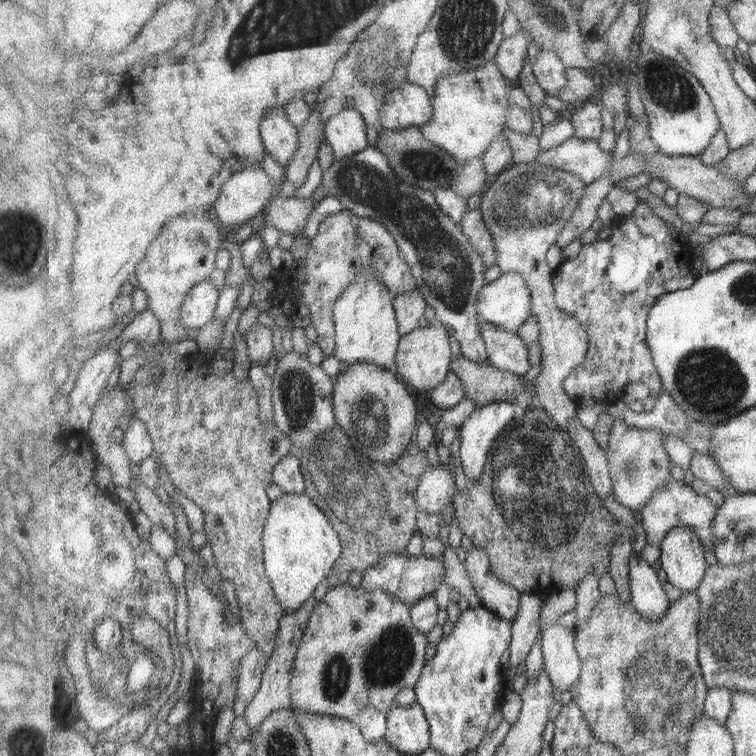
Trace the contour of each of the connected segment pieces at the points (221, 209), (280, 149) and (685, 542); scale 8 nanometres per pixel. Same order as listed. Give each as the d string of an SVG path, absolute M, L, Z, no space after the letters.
M252 164L231 175L231 178L223 185L220 198L214 202L211 213L220 222L222 228L230 234L267 207L273 198L271 192L273 192L271 178L263 172L261 164Z
M281 105L269 109L265 120L261 121L261 134L273 160L287 168L299 149L300 130Z
M677 526L659 546L659 559L668 580L686 592L699 589L710 567L705 558L707 546L700 536L687 526Z

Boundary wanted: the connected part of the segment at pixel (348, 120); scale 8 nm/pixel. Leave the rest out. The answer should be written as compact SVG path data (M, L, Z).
M345 109L329 117L324 126L326 143L333 149L334 159L340 160L369 146L367 124L361 111Z

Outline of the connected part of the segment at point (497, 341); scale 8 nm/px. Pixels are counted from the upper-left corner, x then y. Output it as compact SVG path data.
M480 321L481 335L485 339L488 361L501 372L523 376L531 368L529 347L519 331L499 329L497 325Z

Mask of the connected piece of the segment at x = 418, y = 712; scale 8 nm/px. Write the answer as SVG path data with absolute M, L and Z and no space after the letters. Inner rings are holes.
M418 702L411 706L395 704L387 713L387 718L385 738L393 748L418 755L432 746L430 724L424 708Z

